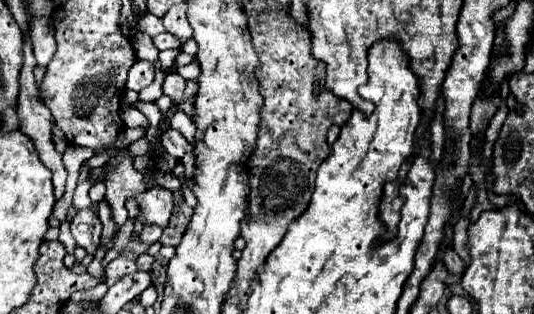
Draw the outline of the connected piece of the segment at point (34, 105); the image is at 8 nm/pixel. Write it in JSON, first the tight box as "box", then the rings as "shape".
{"box":[18,34,66,198],"shape":[[[26,34],[26,38],[24,38],[24,66],[22,66],[22,74],[20,74],[22,88],[20,88],[20,96],[18,96],[18,116],[22,120],[22,132],[32,138],[32,142],[36,144],[36,150],[38,150],[38,156],[42,160],[42,164],[48,166],[50,172],[52,172],[52,184],[54,184],[56,198],[62,198],[64,182],[66,182],[66,168],[64,168],[64,162],[62,162],[62,154],[52,144],[54,120],[52,120],[52,114],[48,112],[48,108],[38,98],[38,86],[36,86],[36,80],[34,80],[34,74],[32,74],[34,66],[36,66],[36,58],[34,58],[34,52],[32,52],[30,36]]]}

